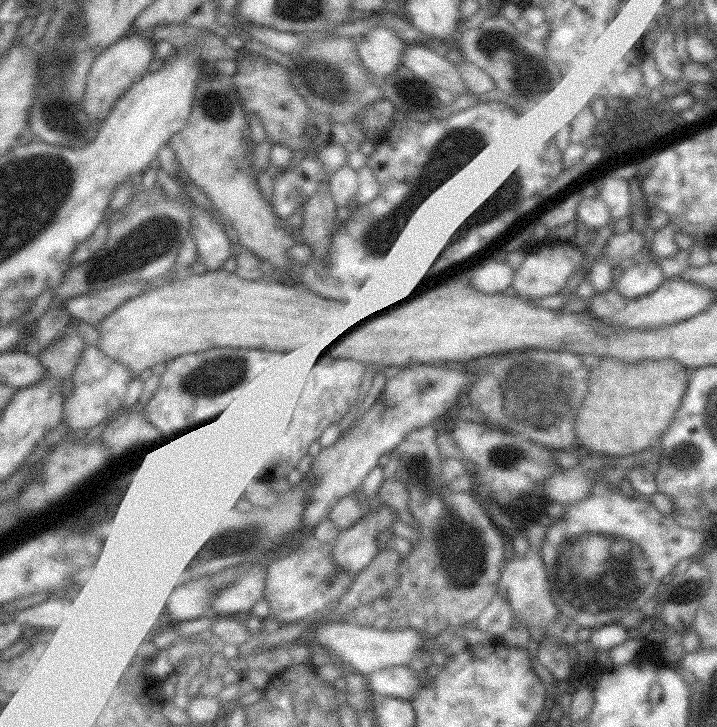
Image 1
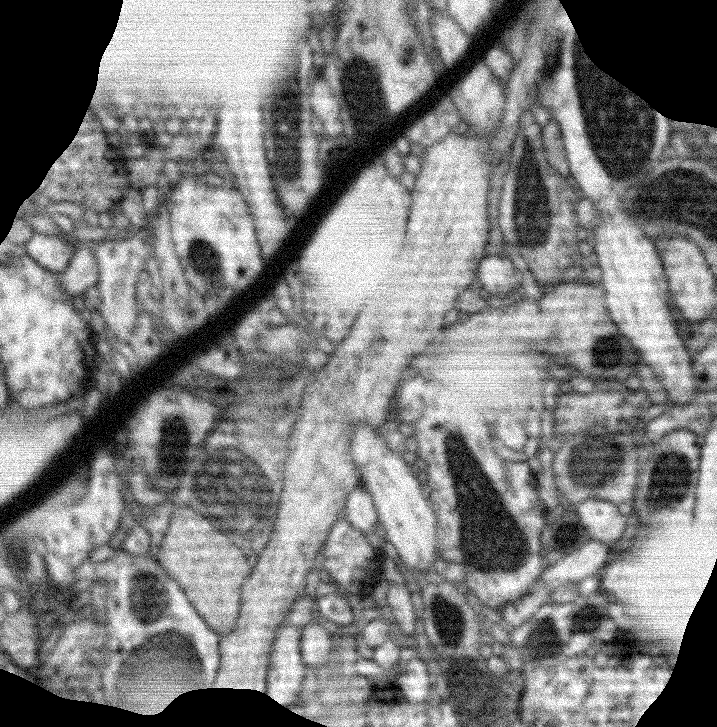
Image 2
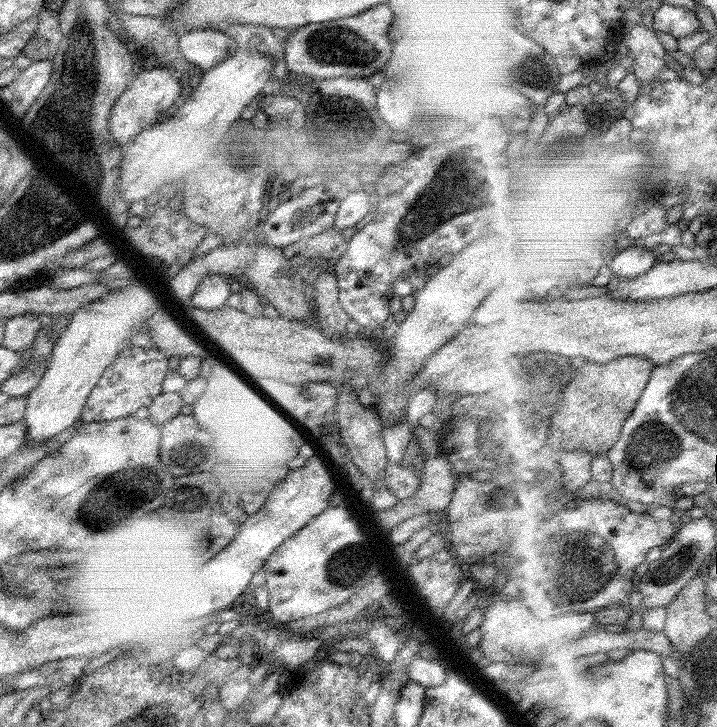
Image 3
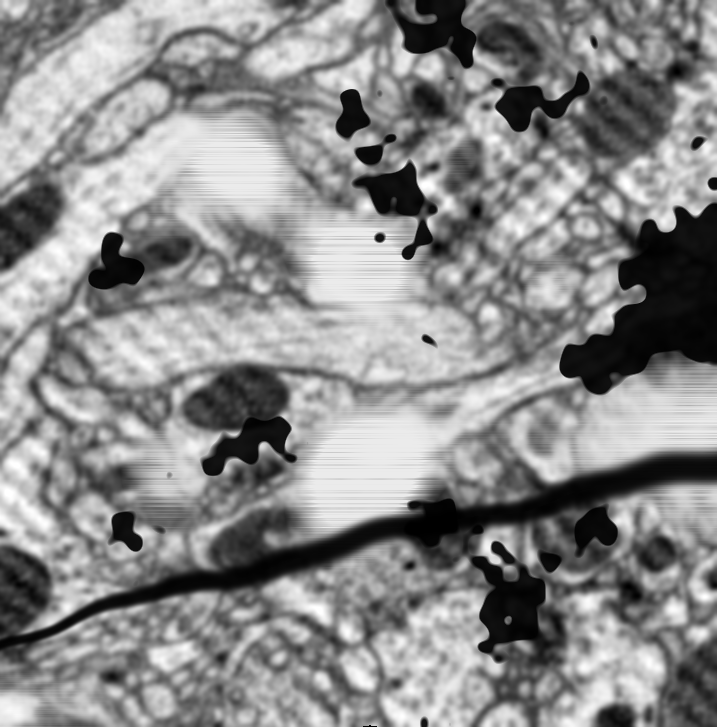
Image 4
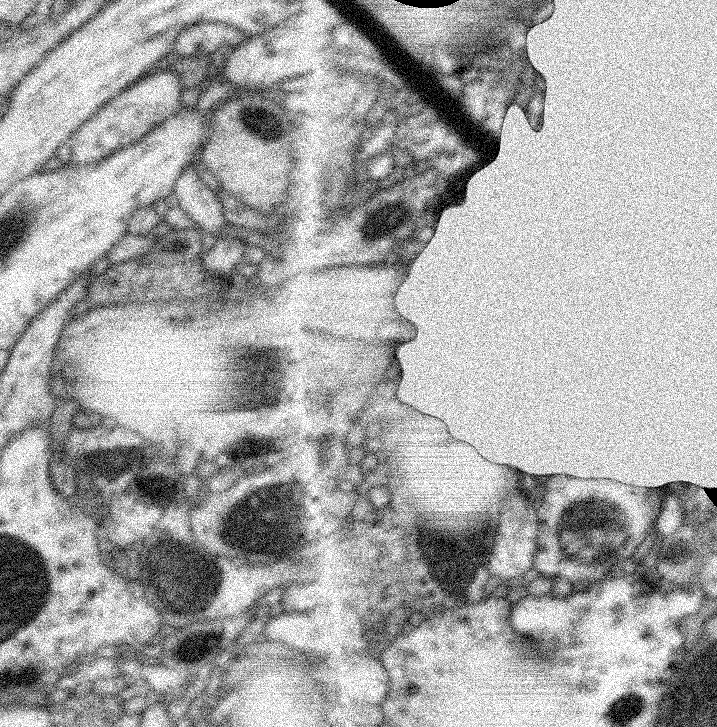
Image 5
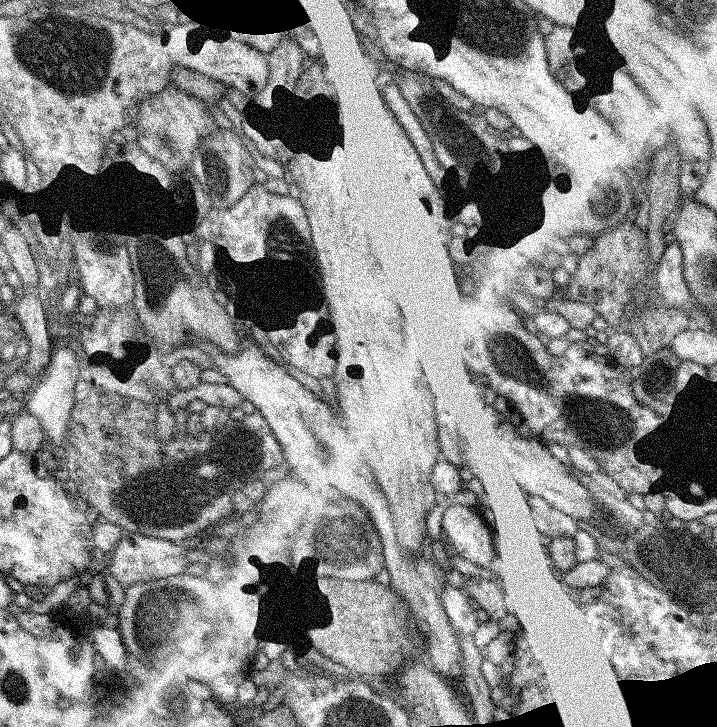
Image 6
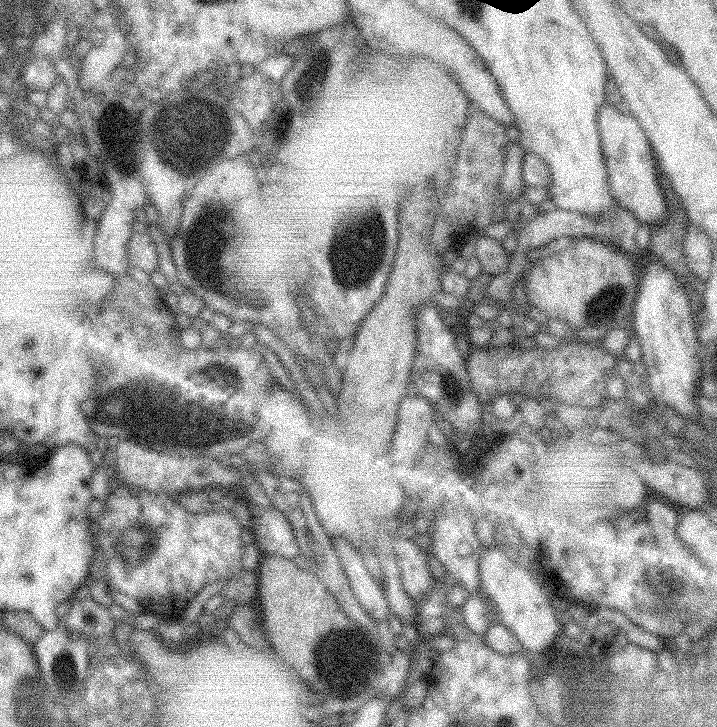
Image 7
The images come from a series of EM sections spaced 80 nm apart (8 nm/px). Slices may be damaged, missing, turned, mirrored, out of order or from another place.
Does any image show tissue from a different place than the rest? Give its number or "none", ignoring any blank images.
none

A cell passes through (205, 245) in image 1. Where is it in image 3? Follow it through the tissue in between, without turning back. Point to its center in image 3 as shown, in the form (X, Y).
(215, 291)

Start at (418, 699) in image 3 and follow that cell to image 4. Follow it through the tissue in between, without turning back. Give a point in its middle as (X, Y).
(360, 669)

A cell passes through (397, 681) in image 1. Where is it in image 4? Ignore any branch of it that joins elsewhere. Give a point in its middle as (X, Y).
(350, 627)

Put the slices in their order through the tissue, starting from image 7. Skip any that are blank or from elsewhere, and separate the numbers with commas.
7, 5, 4, 6, 1, 2, 3

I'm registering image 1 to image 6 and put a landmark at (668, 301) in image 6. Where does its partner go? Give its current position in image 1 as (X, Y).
(321, 54)

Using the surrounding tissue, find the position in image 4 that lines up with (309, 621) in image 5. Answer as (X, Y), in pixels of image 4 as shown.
(294, 579)

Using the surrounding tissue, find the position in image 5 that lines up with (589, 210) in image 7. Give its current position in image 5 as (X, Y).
(170, 160)

